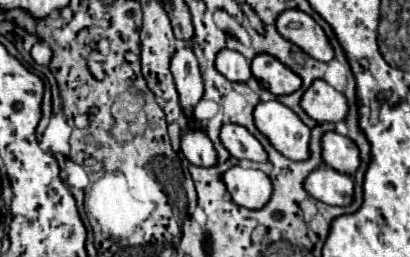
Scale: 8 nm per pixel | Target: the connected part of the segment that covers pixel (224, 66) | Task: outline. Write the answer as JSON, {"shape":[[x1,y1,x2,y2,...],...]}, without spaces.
{"shape":[[230,49,218,51,214,65,216,65,218,73,222,73,230,81,246,83,252,77,250,61,244,55,240,55,238,51,230,51]]}

